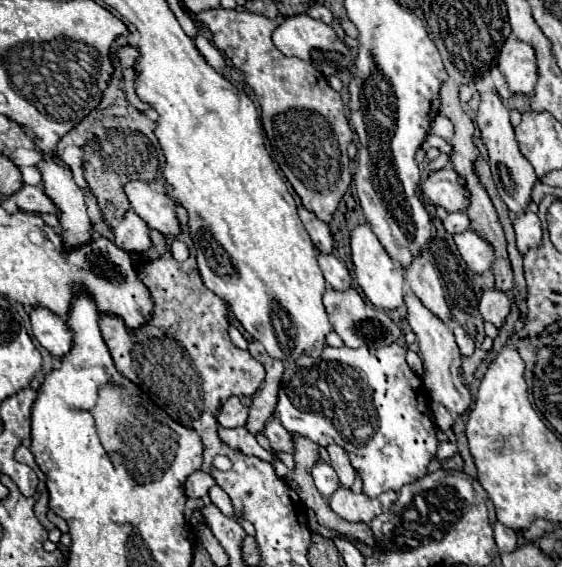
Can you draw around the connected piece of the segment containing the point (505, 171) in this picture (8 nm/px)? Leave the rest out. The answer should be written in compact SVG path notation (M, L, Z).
M481 93L479 109L477 109L477 127L481 131L483 143L487 145L493 181L497 185L497 191L499 191L501 199L517 215L525 213L525 207L531 199L531 187L535 183L535 171L531 169L531 163L519 151L513 127L509 123L509 111L505 109L505 105L501 103L501 97L497 93Z

